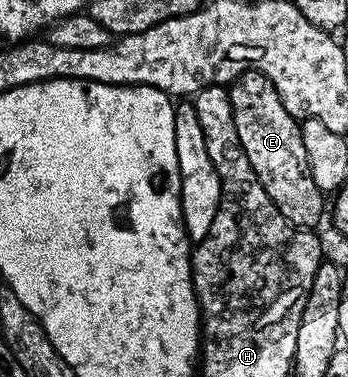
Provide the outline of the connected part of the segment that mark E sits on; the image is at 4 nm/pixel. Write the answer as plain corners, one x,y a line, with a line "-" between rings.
245,70
228,87
231,112
235,116
235,132
239,132
239,147
245,150
248,169
263,184
267,196
279,208
287,221
298,228
316,227
321,213
326,213
326,195
315,184
303,149
303,136
298,119
283,108
275,84
263,72

